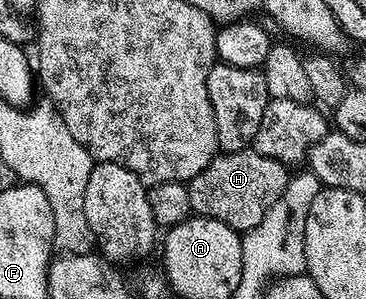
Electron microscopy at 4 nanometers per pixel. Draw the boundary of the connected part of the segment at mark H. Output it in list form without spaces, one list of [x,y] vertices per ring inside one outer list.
[[[254,148],[239,150],[233,154],[217,153],[198,176],[187,182],[192,214],[201,218],[213,218],[238,232],[247,232],[258,225],[262,216],[286,192],[290,177],[289,167],[278,160],[259,154]]]

